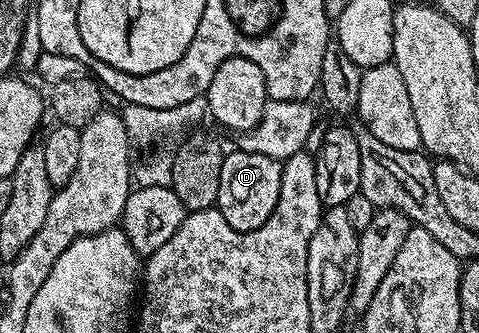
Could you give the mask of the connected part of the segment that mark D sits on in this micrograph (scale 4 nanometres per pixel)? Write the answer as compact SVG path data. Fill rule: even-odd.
M241 151L227 152L220 167L220 191L216 207L224 215L228 227L241 233L259 229L268 219L268 215L272 215L276 199L280 199L281 178L282 162L268 155Z

